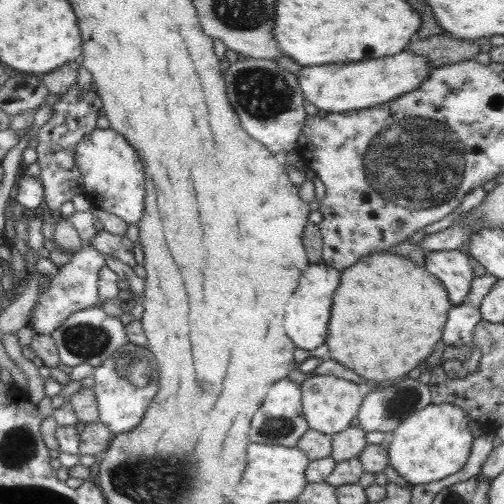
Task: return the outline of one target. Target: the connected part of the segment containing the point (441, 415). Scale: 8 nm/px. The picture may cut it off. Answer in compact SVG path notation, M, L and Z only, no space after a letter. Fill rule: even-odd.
M452 404L426 406L400 422L388 439L389 465L413 485L428 484L456 474L468 460L473 436L467 415Z

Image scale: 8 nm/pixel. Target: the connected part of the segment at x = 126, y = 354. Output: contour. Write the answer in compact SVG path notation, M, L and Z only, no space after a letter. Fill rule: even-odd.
M132 342L120 346L110 358L102 362L101 366L95 368L92 390L99 411L99 420L108 426L113 435L128 433L140 425L159 388L158 368L149 346L140 346Z

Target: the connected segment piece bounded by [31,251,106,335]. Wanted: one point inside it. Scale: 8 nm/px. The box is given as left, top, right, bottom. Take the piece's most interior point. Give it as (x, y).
(74, 287)

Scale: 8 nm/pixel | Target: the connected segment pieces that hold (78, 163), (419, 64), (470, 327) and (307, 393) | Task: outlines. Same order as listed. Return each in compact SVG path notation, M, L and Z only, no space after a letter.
M94 129L82 137L74 151L74 165L81 175L85 197L94 207L115 214L128 224L136 224L144 214L145 179L139 154L116 130Z
M400 51L364 62L336 62L318 66L303 66L296 75L304 98L324 113L342 114L351 110L367 109L391 101L416 89L430 73L432 64L422 54Z
M468 303L454 305L447 314L447 321L442 331L441 340L455 347L472 348L472 334L480 322L481 311Z
M312 373L301 384L303 416L308 421L310 429L322 434L334 435L350 427L350 422L357 417L365 396L364 386L344 378Z

